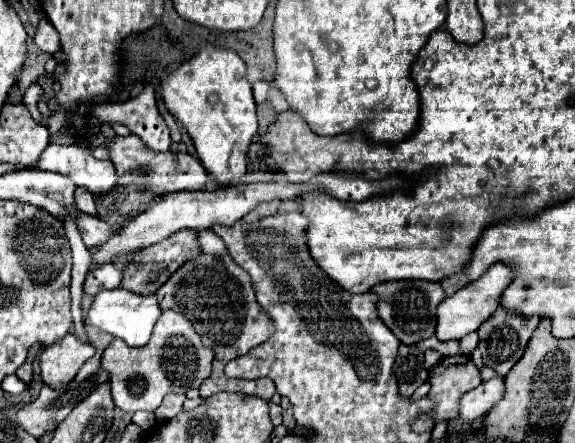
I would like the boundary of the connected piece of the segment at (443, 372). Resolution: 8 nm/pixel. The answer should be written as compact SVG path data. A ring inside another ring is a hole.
M463 356L441 358L441 362L429 368L427 384L431 388L427 398L433 402L433 408L425 416L431 416L435 424L455 420L459 410L459 398L471 388L475 388L479 382L481 382L481 376L471 356L467 356L467 360Z

